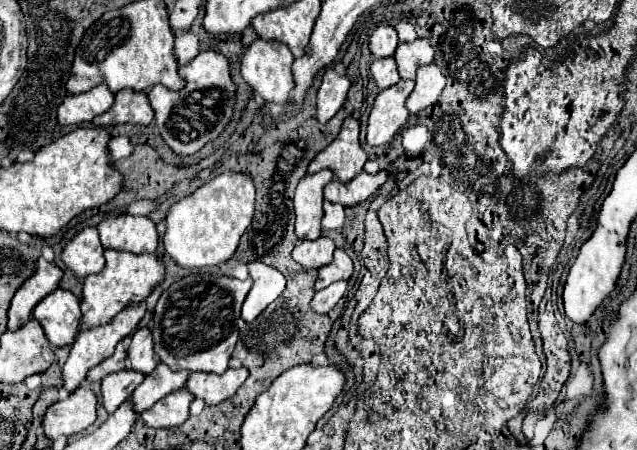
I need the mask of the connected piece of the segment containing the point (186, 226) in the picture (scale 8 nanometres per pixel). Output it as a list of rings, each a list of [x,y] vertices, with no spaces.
[[[221,173],[195,193],[173,203],[167,213],[163,245],[167,255],[185,269],[199,269],[225,263],[233,257],[241,235],[251,225],[255,205],[255,185],[249,175]]]

